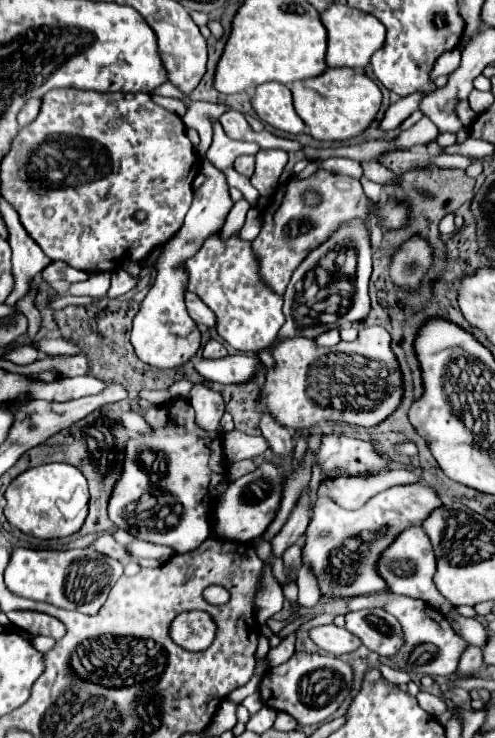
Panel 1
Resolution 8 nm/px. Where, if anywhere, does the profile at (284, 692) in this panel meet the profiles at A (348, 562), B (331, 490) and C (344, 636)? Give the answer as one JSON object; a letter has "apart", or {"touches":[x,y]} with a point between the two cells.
{"A":"apart","B":"apart","C":{"touches":[331,654]}}

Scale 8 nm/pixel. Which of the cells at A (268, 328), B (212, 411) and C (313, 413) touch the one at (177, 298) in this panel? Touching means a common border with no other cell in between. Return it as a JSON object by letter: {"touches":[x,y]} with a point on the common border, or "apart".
{"A":{"touches":[192,255]},"B":"apart","C":"apart"}

